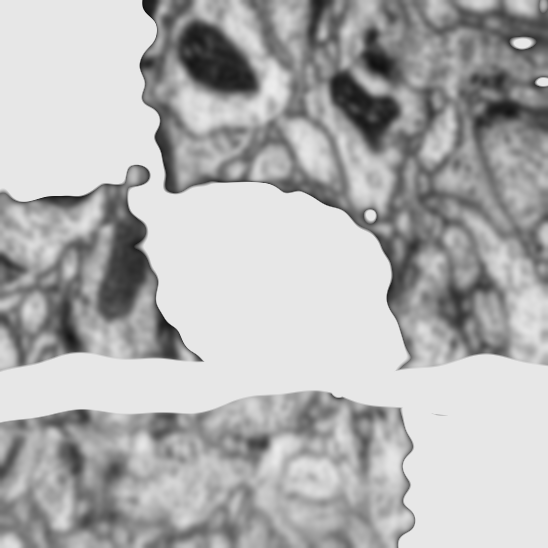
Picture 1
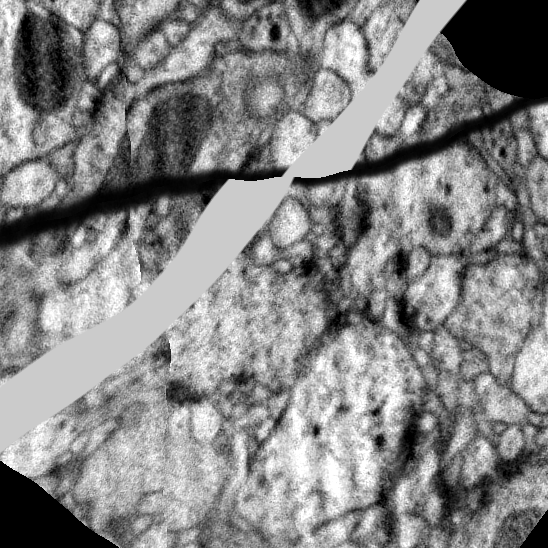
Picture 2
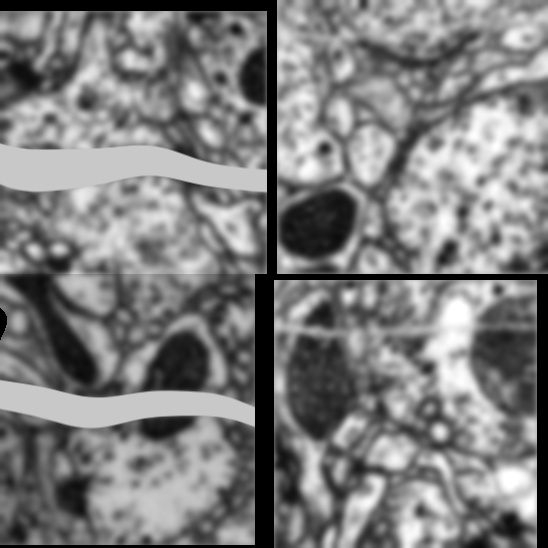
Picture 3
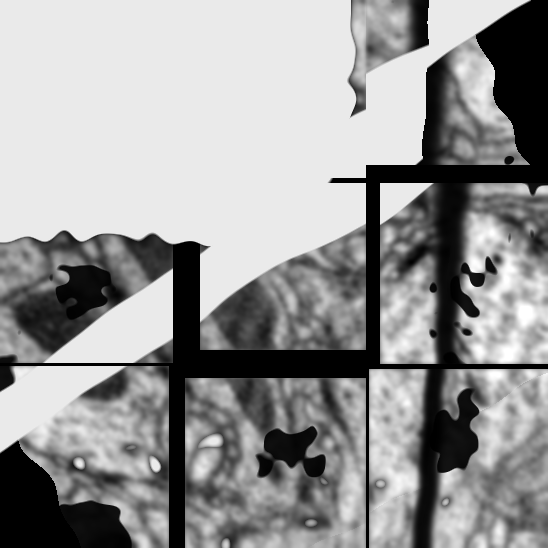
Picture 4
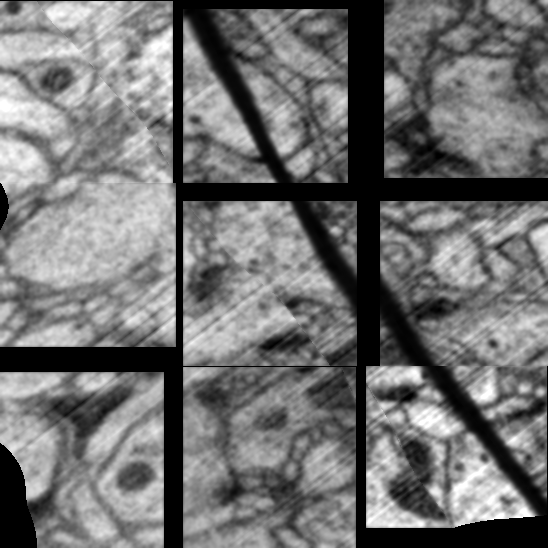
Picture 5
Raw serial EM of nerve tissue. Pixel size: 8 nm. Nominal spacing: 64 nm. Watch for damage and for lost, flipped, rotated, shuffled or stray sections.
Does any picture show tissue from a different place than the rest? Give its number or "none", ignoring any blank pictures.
3

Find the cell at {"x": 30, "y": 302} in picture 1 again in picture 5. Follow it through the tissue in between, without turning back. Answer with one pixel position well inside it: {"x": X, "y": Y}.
{"x": 330, "y": 465}

